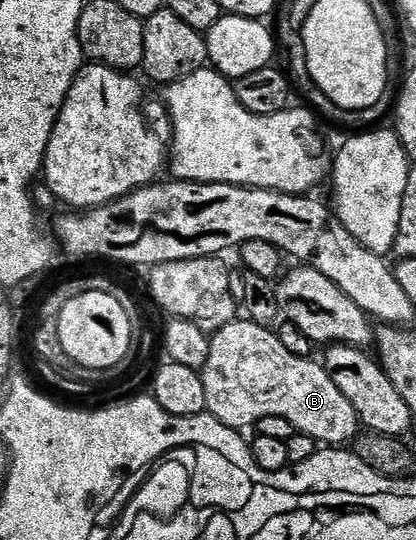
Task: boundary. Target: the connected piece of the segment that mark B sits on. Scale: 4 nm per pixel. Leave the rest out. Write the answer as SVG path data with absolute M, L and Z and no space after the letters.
M235 318L228 326L210 336L208 362L200 369L208 402L206 411L224 426L239 430L253 429L262 418L288 418L295 433L311 436L322 446L346 446L359 435L360 423L352 403L340 392L336 383L317 359L297 356L280 342L277 331L257 324L249 318Z

